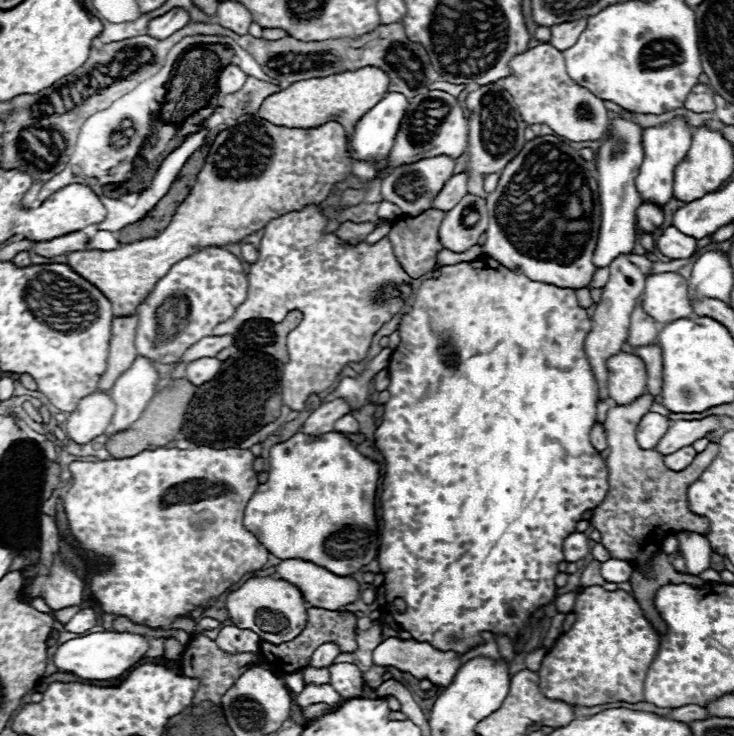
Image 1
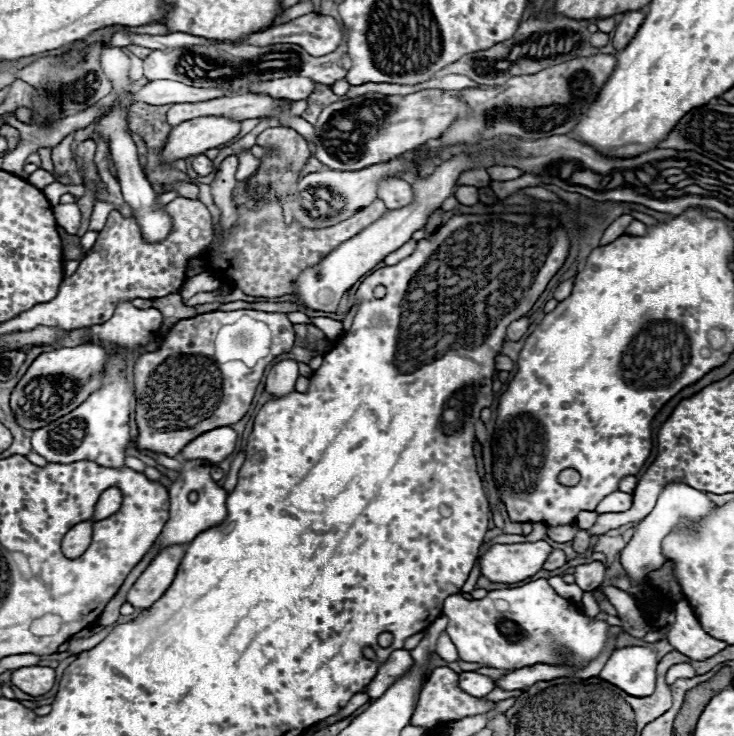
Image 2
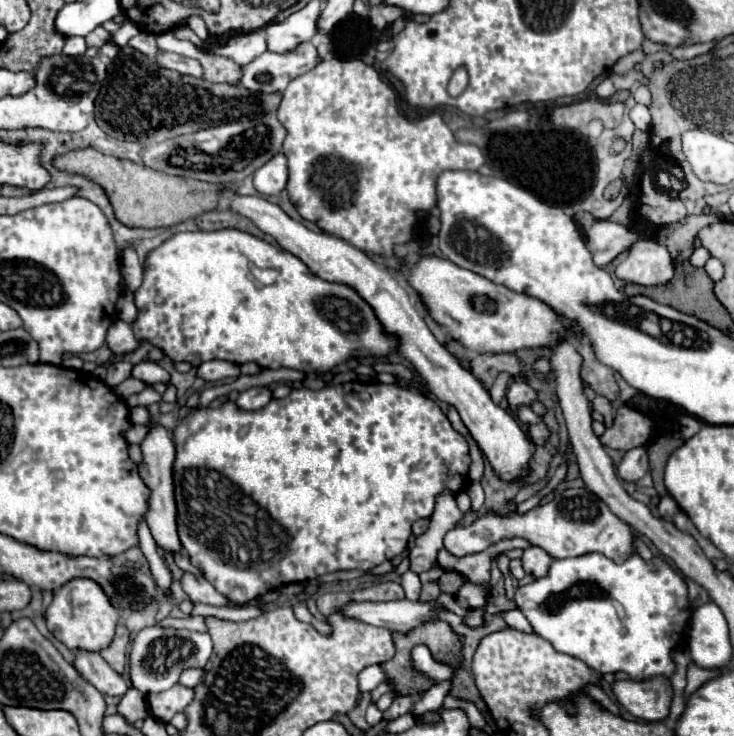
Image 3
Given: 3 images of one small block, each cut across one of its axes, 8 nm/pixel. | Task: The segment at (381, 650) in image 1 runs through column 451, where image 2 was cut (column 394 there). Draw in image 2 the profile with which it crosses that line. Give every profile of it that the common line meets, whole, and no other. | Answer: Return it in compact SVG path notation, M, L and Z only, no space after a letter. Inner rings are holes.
M396 650L390 654L386 662L380 664L376 678L368 684L366 692L370 698L380 698L400 676L404 676L414 666L410 650Z

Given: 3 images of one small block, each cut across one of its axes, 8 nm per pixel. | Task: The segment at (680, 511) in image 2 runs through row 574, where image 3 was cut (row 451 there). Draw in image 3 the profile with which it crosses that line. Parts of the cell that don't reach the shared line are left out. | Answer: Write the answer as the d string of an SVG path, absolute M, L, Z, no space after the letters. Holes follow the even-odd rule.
M632 448L626 452L624 460L618 466L618 476L624 482L636 482L648 472L648 450L646 448Z

